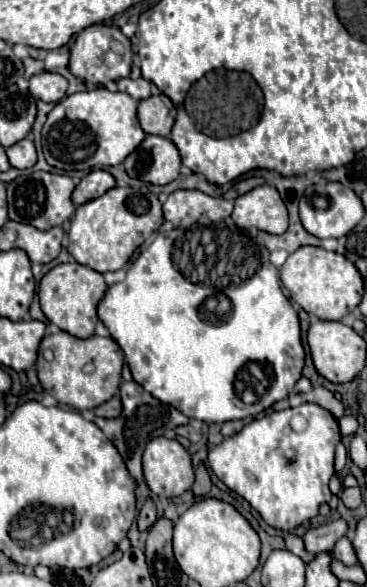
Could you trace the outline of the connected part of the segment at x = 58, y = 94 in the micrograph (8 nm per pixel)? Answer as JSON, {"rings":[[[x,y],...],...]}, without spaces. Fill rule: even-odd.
{"rings":[[[41,72],[31,76],[29,80],[29,92],[43,102],[59,102],[65,98],[67,92],[67,80],[61,74],[53,72]]]}

